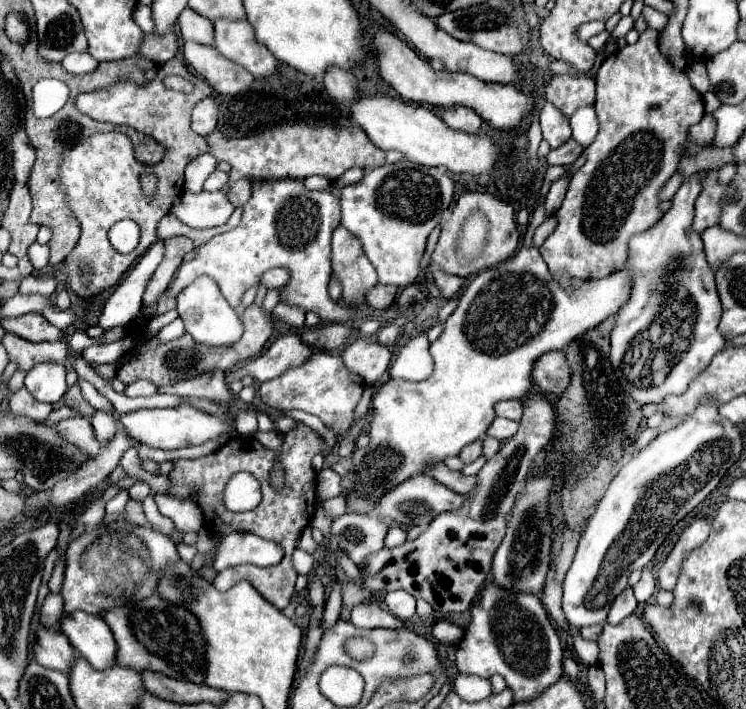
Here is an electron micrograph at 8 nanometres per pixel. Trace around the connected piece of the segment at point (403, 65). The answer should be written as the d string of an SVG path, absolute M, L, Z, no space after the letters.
M380 29L374 35L376 53L378 53L378 67L384 81L388 81L402 99L412 101L426 101L430 105L444 105L450 107L452 103L466 103L468 107L474 107L478 115L488 121L488 125L496 129L516 129L532 111L534 97L518 91L514 85L502 85L502 83L486 83L478 81L468 73L452 73L452 71L434 71L428 61L420 59L414 49L410 49L404 41L394 37L392 33Z

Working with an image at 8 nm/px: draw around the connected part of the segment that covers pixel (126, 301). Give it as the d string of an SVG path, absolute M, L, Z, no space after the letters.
M156 241L140 259L140 263L126 273L126 277L120 281L120 285L114 289L110 299L104 305L104 311L100 315L98 325L108 331L118 325L130 323L142 307L142 293L146 289L146 279L150 279L152 271L160 265L164 255L164 241Z

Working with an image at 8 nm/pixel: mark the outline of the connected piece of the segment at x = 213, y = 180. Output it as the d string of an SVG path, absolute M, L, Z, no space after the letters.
M214 171L214 173L206 179L204 189L206 189L206 191L220 191L220 189L224 189L226 185L228 185L228 173L224 173L224 171Z

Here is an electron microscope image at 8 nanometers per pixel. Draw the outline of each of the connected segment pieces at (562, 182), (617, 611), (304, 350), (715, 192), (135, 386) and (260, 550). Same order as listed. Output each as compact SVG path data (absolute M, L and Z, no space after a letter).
M566 169L566 173L552 183L552 187L550 187L548 195L546 195L546 213L548 215L552 215L560 207L560 203L562 203L564 195L568 191L568 185L570 185L570 177L568 175L570 175L570 171Z
M626 587L626 589L616 597L616 601L612 603L606 623L610 623L610 625L618 625L624 617L632 615L636 609L638 609L638 601L636 601L632 589Z
M284 335L284 337L276 339L260 357L252 359L250 363L246 363L240 369L228 371L226 383L232 383L234 379L242 379L246 375L250 375L258 381L270 381L270 379L282 375L282 371L286 371L286 367L290 367L290 363L302 363L302 359L306 359L306 355L310 355L310 347L306 347L298 335Z
M708 171L704 179L704 189L696 201L696 215L692 221L692 229L696 233L702 233L706 227L718 225L718 215L720 215L720 205L724 201L724 195L730 193L728 185L718 185L716 183L716 171Z
M134 381L130 385L126 385L124 395L126 397L146 397L146 395L154 395L156 387L150 381Z
M228 533L220 539L212 567L216 571L236 567L242 563L268 567L282 561L282 557L284 549L274 541L266 541L252 533Z

